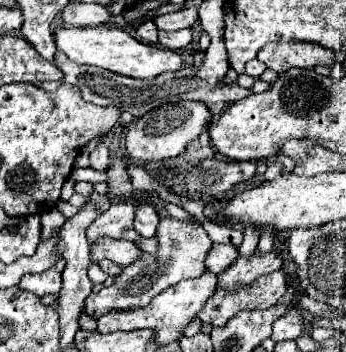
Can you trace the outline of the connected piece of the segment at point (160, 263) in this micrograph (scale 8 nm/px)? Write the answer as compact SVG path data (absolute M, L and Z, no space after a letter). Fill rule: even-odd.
M171 216L163 218L157 226L157 240L159 240L159 250L155 254L141 254L141 258L129 264L129 268L125 268L109 288L103 288L101 292L87 296L85 314L103 316L111 310L143 308L151 302L151 298L155 298L169 286L185 278L197 278L205 272L205 258L213 242L195 216L189 216L183 222Z

